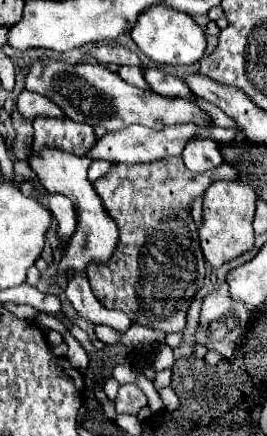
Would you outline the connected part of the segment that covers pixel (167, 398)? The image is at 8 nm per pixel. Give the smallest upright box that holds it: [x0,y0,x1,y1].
[159,387,179,411]

